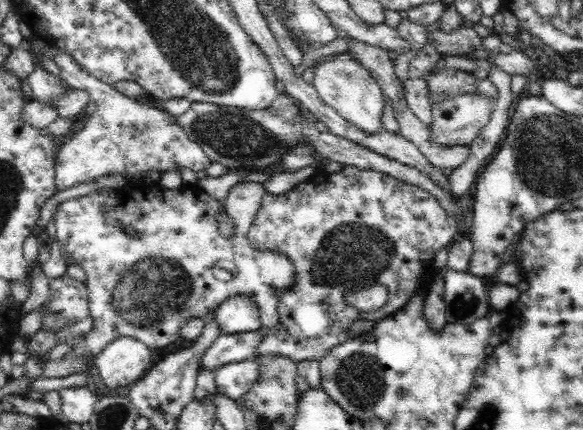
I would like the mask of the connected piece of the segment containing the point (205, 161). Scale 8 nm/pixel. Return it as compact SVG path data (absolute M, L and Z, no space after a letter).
M32 33L21 39L21 47L31 54L31 61L40 64L43 57L48 57L60 69L60 78L64 84L74 89L84 90L90 99L96 101L96 113L89 117L89 122L79 132L61 143L55 157L55 186L57 191L68 189L76 183L94 179L106 173L125 172L126 175L148 173L157 169L160 173L177 165L188 167L197 172L206 169L211 161L203 149L190 142L181 127L173 121L173 117L161 105L136 101L122 95L114 86L108 85L86 72L76 58L54 44Z

